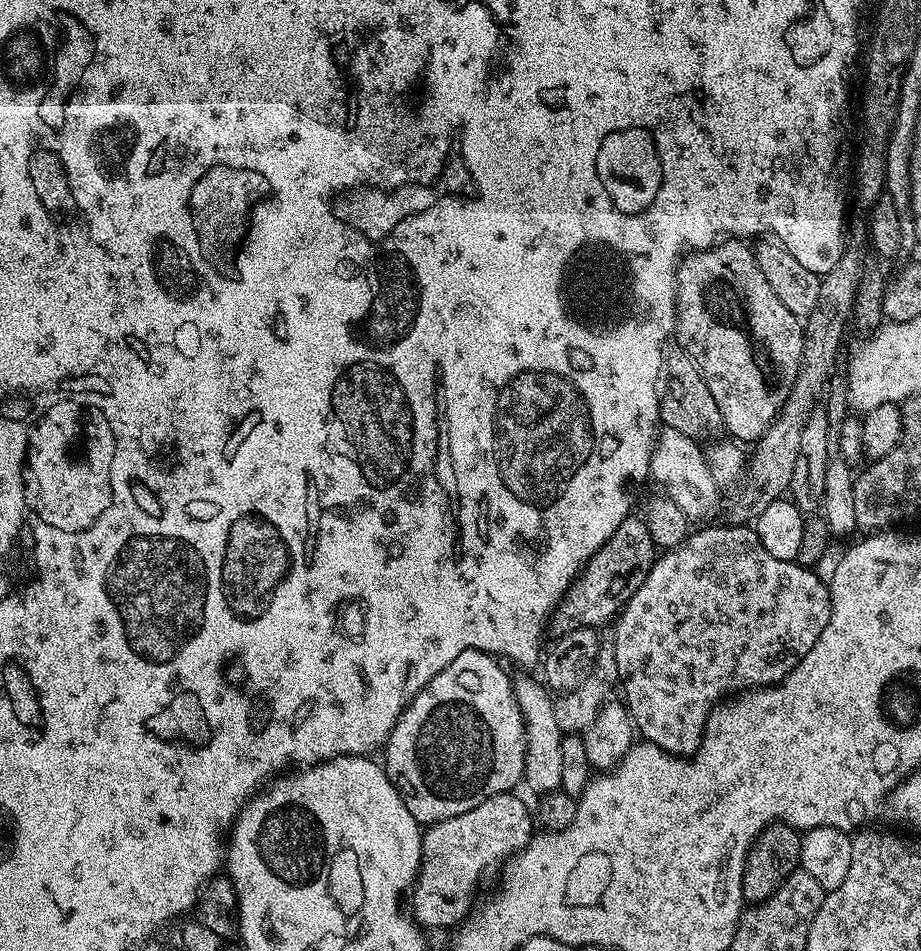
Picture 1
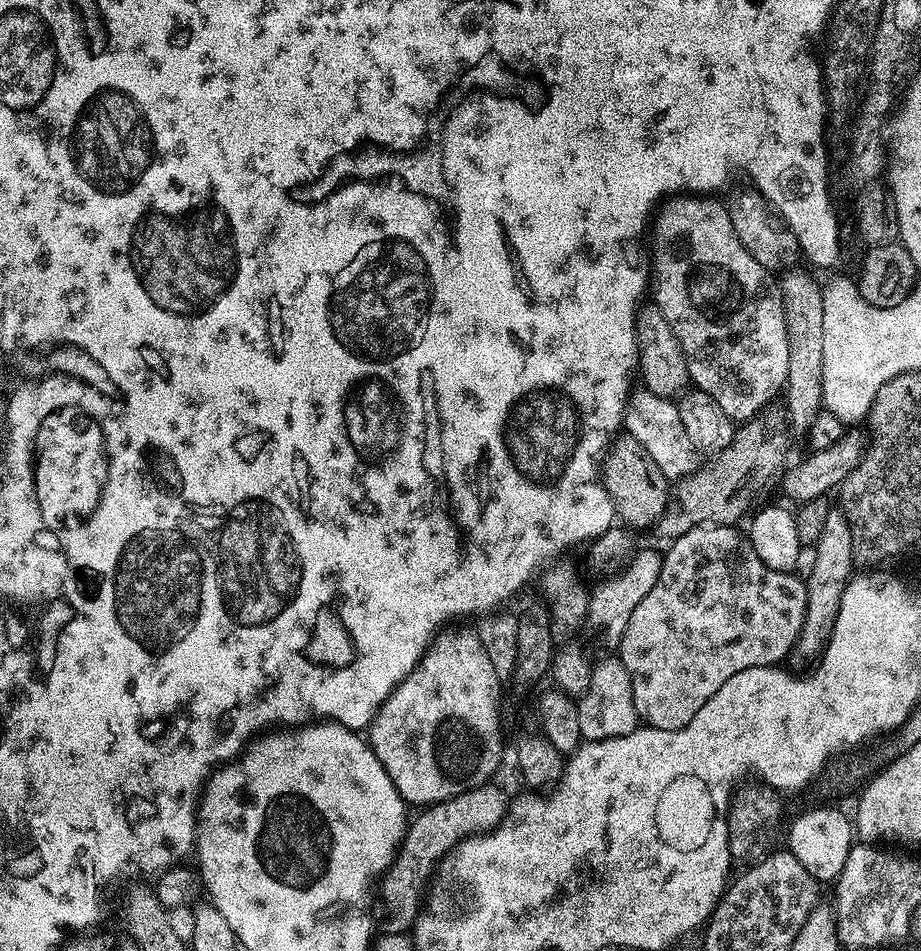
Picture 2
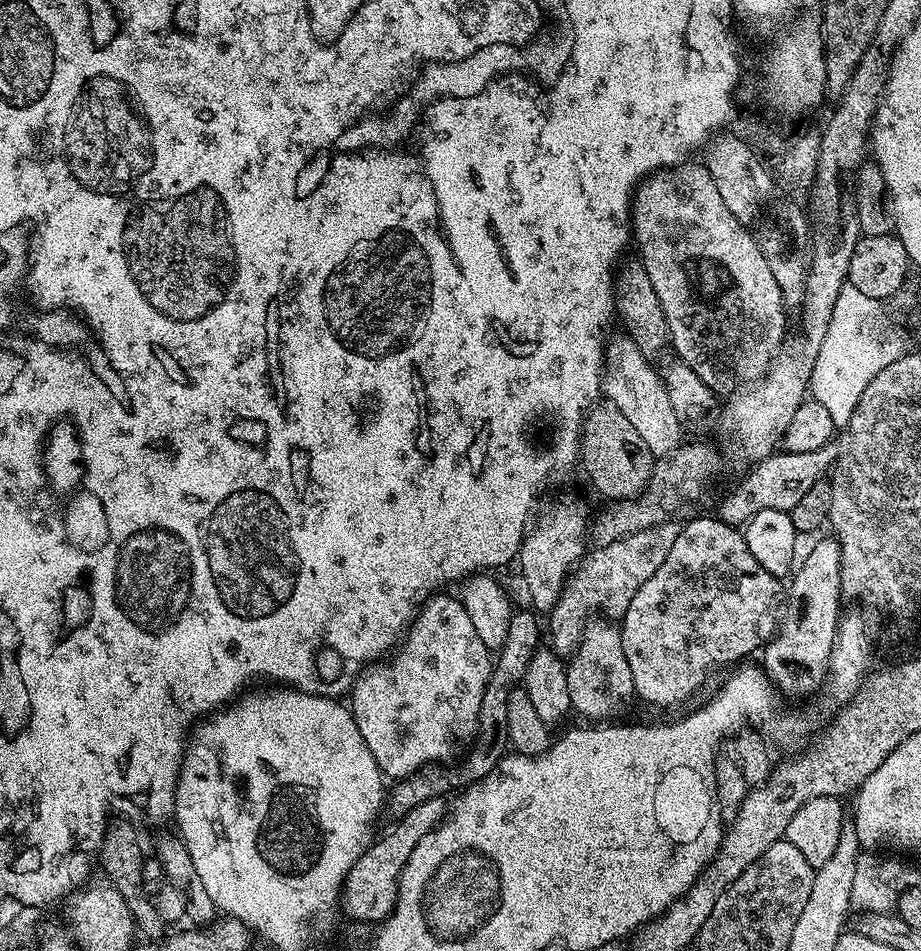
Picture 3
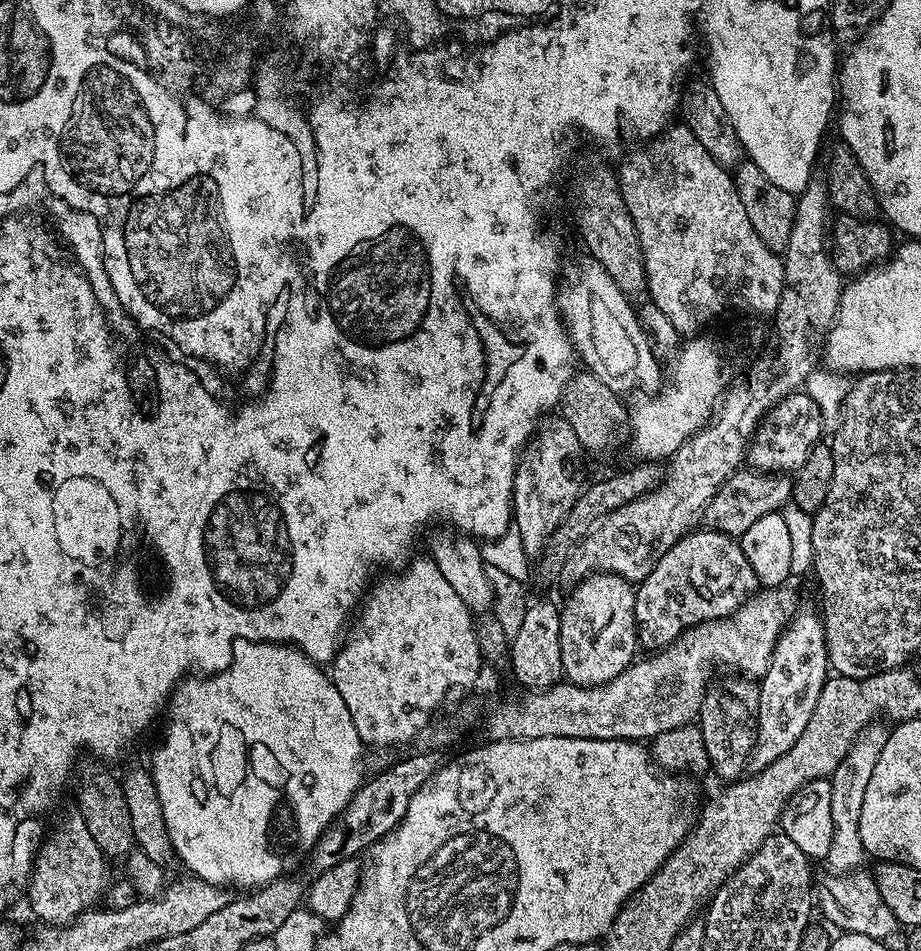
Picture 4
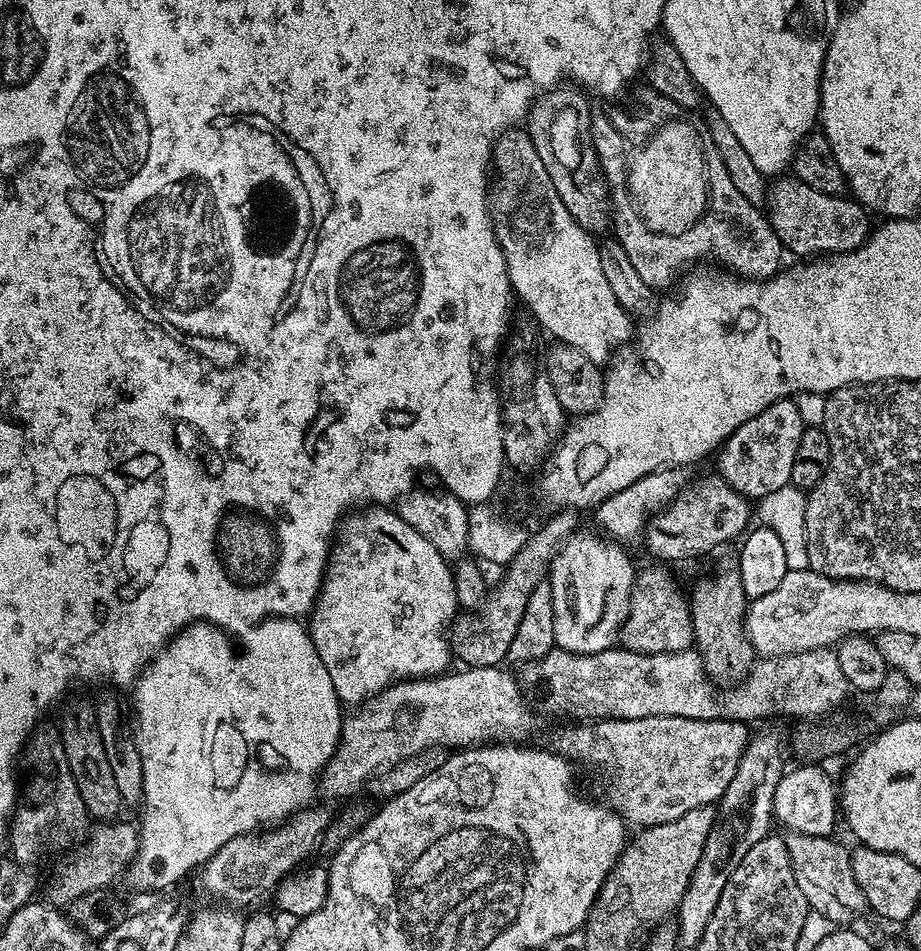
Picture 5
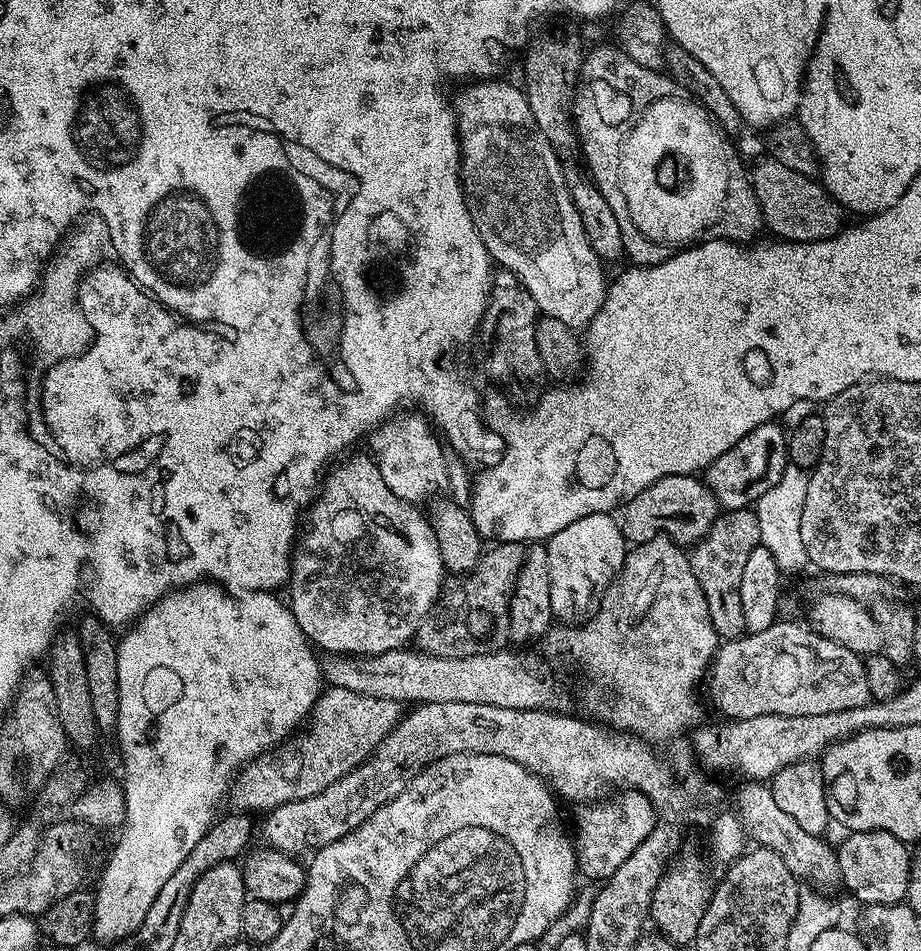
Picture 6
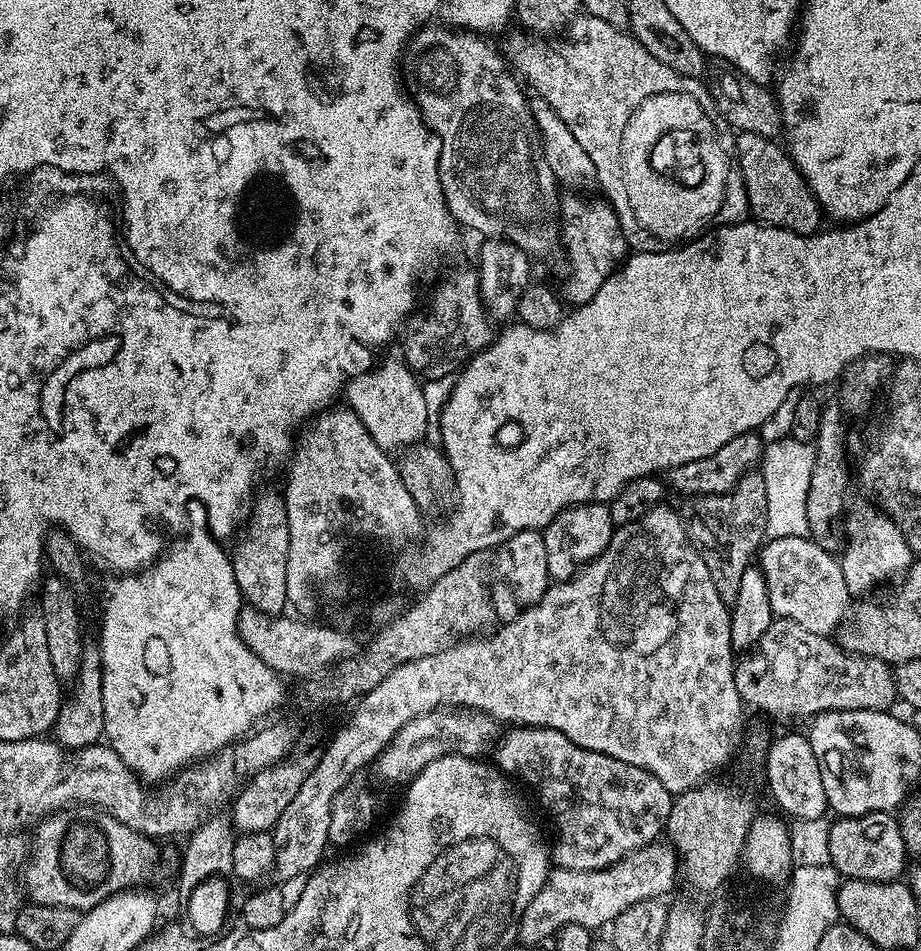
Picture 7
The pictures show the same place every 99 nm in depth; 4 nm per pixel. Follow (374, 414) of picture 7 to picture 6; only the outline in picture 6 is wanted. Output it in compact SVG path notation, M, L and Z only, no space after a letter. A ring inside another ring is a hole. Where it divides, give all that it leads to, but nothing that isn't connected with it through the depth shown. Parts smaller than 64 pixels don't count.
M393 415L371 433L370 452L382 474L382 482L386 482L386 486L390 486L390 490L394 490L394 494L398 494L398 498L407 504L420 506L423 500L447 489L450 460L444 457L446 448L441 437L433 431L423 415L400 415Z

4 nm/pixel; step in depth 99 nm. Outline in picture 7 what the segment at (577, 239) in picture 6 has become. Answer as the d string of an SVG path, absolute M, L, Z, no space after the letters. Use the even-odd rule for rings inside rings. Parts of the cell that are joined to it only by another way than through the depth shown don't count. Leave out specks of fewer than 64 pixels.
M425 26L419 29L406 45L406 51L402 57L402 80L406 85L408 95L415 100L422 118L428 124L428 129L440 140L442 194L446 198L446 204L450 214L456 219L456 223L460 225L461 229L468 231L469 228L470 231L477 232L480 238L509 240L511 244L522 249L529 258L548 256L555 248L557 251L558 245L561 243L560 229L562 224L558 219L558 213L562 208L561 189L554 178L554 170L550 170L549 164L546 163L540 135L532 118L529 97L526 98L520 93L521 81L514 75L513 69L506 63L505 57L497 49L496 53L490 45L482 40L485 39L467 30L453 30L448 26Z

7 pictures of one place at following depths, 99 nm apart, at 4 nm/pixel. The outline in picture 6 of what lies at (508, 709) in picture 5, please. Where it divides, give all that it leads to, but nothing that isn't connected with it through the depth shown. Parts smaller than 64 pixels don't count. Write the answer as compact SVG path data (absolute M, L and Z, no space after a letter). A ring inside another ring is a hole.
M325 687L312 707L312 728L305 727L299 734L289 736L283 744L256 757L235 773L230 784L230 800L232 796L232 804L236 807L233 809L244 814L257 814L262 808L271 810L326 790L326 786L338 782L368 759L396 729L402 719L400 708L399 700L370 698L354 690Z

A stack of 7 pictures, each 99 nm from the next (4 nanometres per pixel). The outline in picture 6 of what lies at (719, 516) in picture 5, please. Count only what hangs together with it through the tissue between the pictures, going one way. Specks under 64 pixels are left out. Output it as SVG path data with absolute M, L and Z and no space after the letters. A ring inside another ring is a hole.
M693 474L658 478L658 482L646 486L642 494L627 501L623 505L623 512L624 520L622 516L619 525L629 545L645 544L659 536L667 536L674 538L681 546L689 546L688 544L699 545L703 541L722 509L703 479Z

